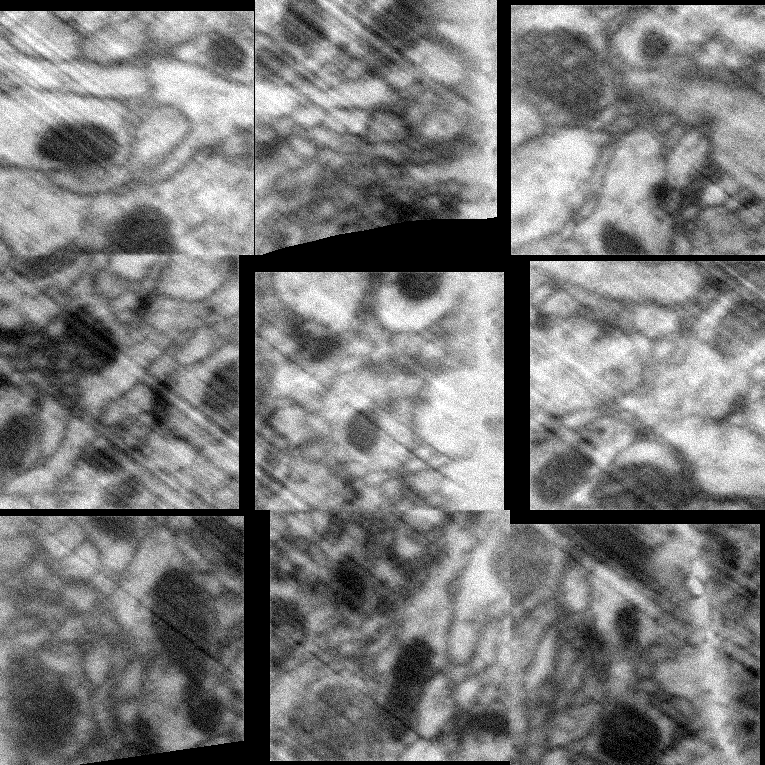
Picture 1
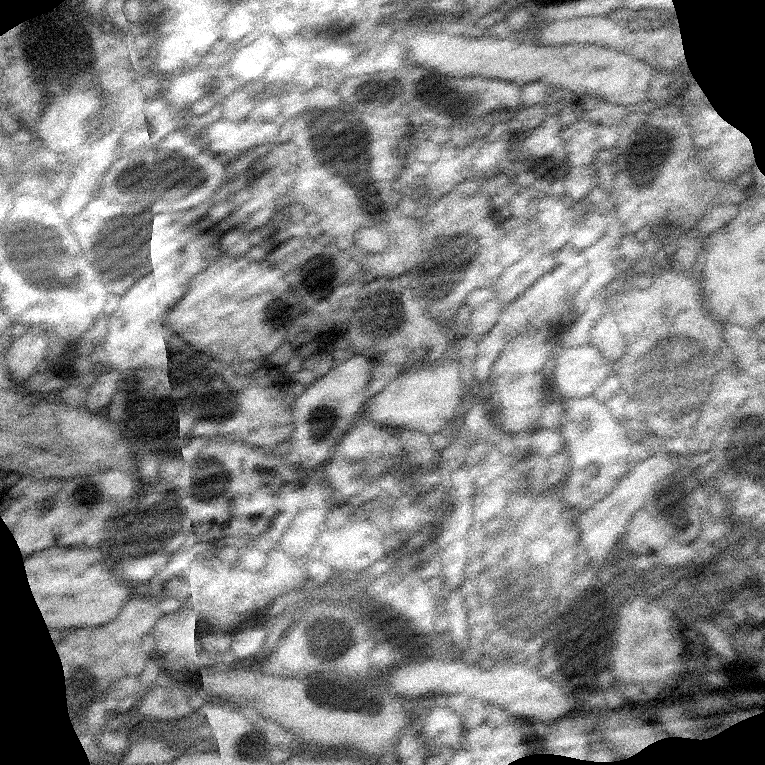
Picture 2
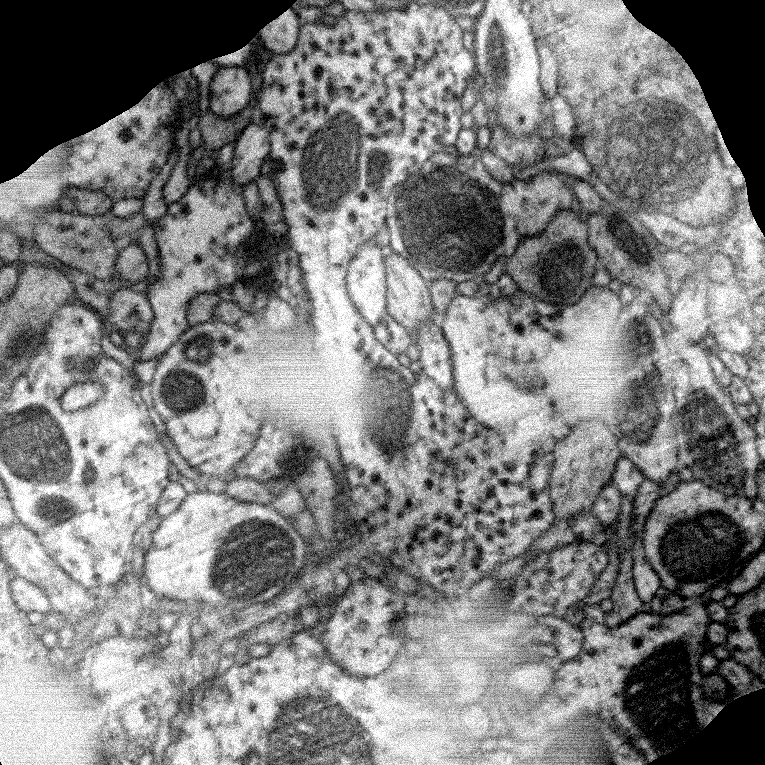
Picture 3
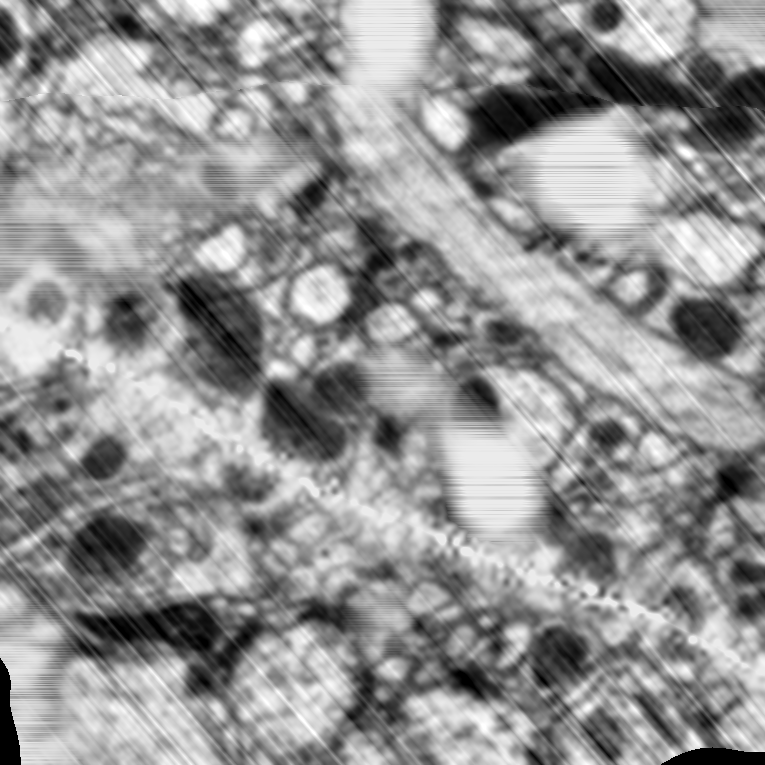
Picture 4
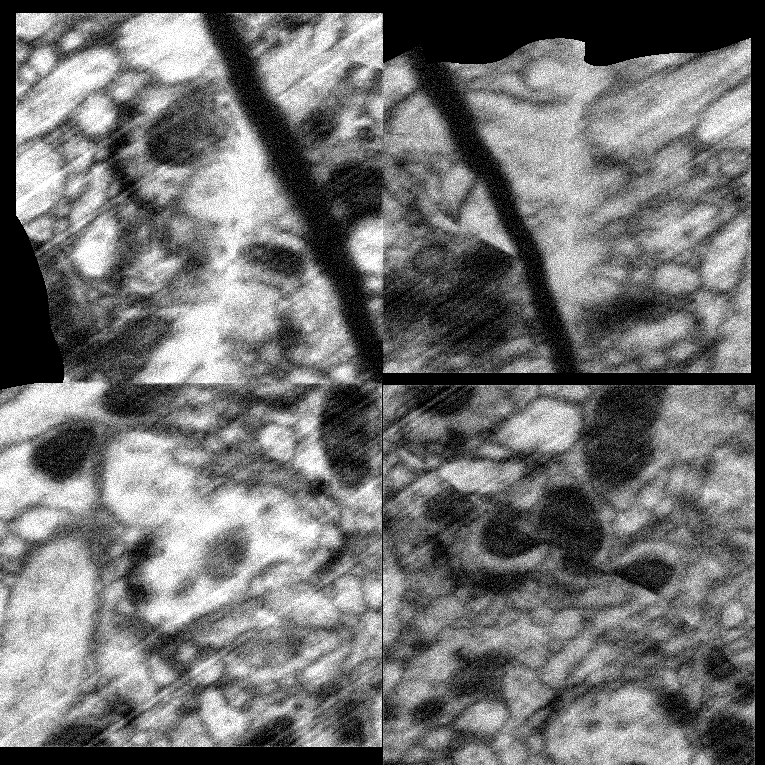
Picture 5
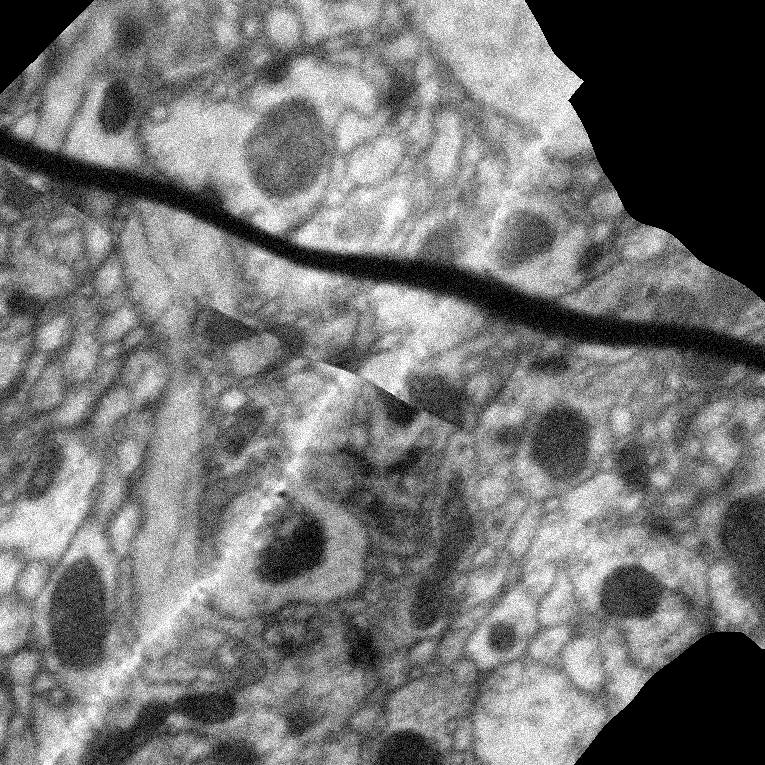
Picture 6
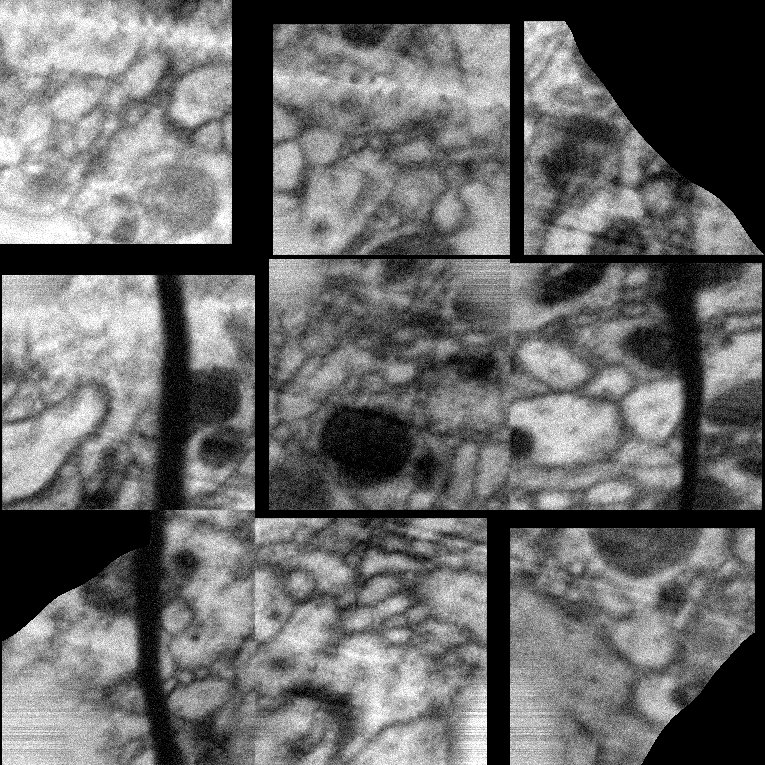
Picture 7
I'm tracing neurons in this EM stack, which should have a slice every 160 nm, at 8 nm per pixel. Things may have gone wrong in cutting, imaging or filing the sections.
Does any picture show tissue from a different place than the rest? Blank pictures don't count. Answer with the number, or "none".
3

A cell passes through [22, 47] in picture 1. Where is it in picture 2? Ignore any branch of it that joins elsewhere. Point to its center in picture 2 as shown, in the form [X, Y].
[585, 68]

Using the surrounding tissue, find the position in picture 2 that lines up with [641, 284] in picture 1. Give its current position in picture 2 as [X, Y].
[180, 735]

